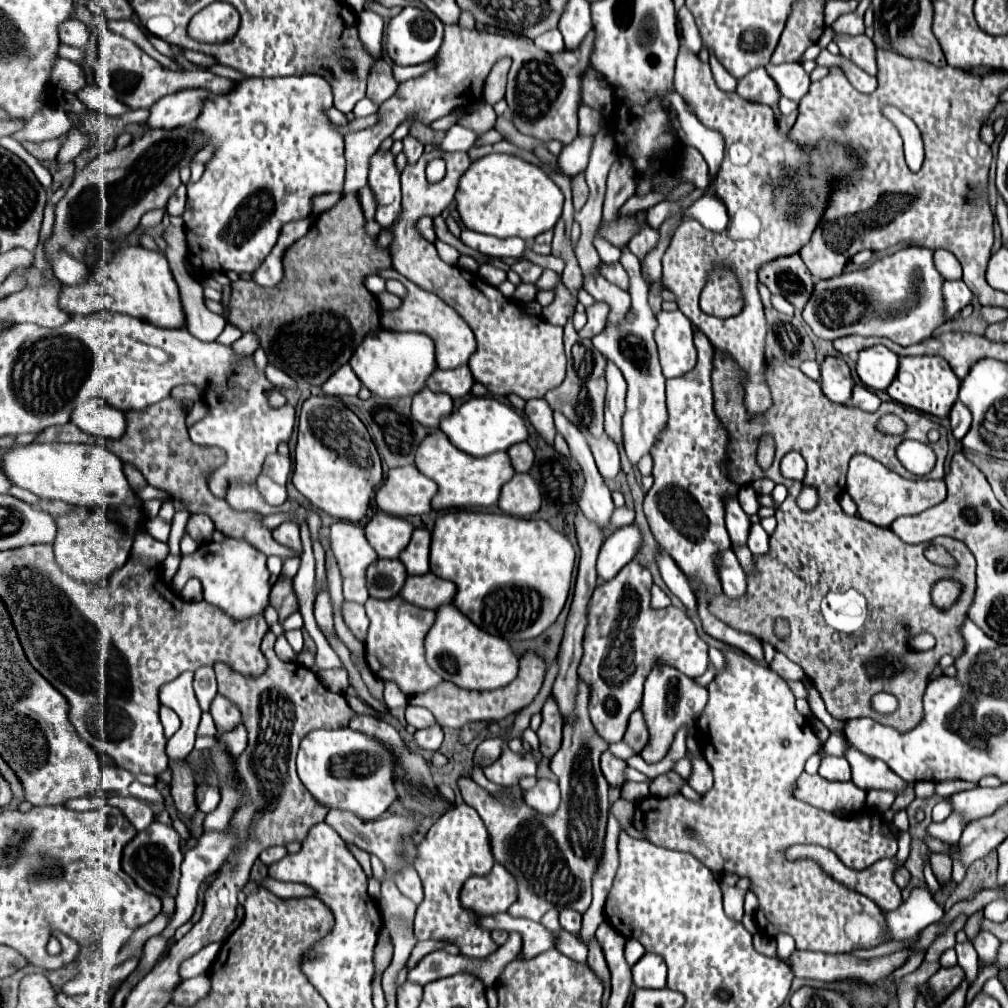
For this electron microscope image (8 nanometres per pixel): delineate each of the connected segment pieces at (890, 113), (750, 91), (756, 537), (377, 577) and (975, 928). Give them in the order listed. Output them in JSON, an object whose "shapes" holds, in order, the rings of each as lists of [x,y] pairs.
{"shapes":[[[[887,107],[885,109],[887,117],[893,119],[895,127],[899,129],[901,137],[903,137],[903,143],[905,143],[905,159],[907,159],[907,165],[913,169],[913,171],[919,171],[921,169],[921,163],[923,163],[923,141],[921,141],[921,135],[919,135],[919,129],[917,125],[907,119],[899,109],[895,107]]],[[[763,67],[753,69],[751,73],[747,73],[747,77],[739,79],[737,81],[737,93],[747,101],[763,103],[763,105],[769,105],[769,107],[775,107],[775,103],[779,101],[777,85],[767,75],[767,71]]],[[[753,523],[751,533],[749,533],[749,543],[747,547],[751,549],[753,555],[763,555],[769,549],[769,535],[767,531],[761,527],[761,523]]],[[[377,559],[367,569],[369,595],[375,599],[391,599],[401,591],[405,579],[407,571],[399,559]]],[[[984,908],[970,916],[967,923],[965,924],[964,931],[970,941],[973,940],[974,936],[979,931],[979,923],[984,917],[983,910]]]]}

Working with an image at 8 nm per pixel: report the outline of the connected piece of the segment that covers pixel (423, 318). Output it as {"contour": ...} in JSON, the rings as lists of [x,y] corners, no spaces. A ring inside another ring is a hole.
{"contour":[[[385,269],[379,275],[385,279],[397,279],[407,287],[407,297],[403,299],[401,307],[395,311],[383,311],[381,323],[393,331],[419,331],[419,333],[429,335],[435,341],[435,349],[437,349],[435,357],[437,357],[439,369],[457,369],[459,365],[467,365],[469,357],[477,349],[477,343],[475,343],[471,327],[463,321],[463,317],[453,307],[443,303],[437,295],[421,289],[419,285],[415,285],[413,281],[405,279],[401,273],[397,273],[395,269]]]}

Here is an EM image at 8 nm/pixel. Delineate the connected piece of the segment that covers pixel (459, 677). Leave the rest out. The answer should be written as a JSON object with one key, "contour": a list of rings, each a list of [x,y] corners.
{"contour":[[[443,605],[437,609],[435,625],[427,635],[427,661],[449,683],[461,689],[491,691],[509,685],[519,671],[519,657],[513,653],[505,639],[485,633],[469,617],[465,617],[455,605]]]}

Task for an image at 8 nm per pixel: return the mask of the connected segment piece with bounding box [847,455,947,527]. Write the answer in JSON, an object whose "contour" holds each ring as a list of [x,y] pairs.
{"contour":[[[857,455],[849,463],[849,473],[847,473],[847,493],[853,497],[853,501],[859,507],[859,517],[875,523],[879,527],[889,527],[897,517],[901,515],[917,515],[937,503],[941,503],[947,495],[947,485],[943,479],[903,479],[901,475],[893,473],[885,465],[877,463],[871,457]]]}

